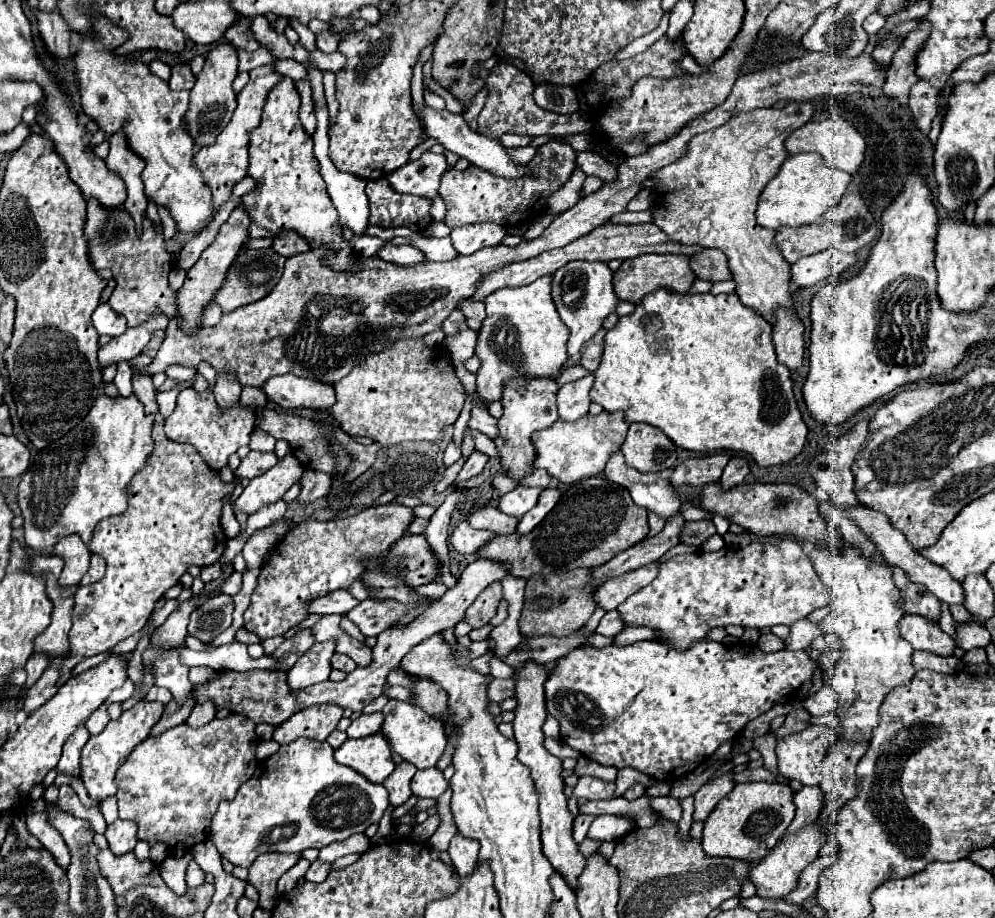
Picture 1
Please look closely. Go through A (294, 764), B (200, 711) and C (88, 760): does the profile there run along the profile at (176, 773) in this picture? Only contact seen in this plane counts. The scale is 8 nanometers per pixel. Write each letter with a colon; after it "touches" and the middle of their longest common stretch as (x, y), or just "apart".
A: touches (229, 799)
B: touches (199, 726)
C: touches (122, 762)

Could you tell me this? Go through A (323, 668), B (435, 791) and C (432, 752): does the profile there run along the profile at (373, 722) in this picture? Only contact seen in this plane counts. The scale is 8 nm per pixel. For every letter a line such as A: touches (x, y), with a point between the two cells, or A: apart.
A: apart
B: apart
C: touches (382, 721)

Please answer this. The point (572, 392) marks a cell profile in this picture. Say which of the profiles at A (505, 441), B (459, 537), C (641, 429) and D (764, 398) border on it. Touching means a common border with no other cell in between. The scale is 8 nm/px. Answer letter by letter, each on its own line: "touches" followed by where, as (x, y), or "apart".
A: touches (556, 403)
B: apart
C: apart
D: touches (591, 387)

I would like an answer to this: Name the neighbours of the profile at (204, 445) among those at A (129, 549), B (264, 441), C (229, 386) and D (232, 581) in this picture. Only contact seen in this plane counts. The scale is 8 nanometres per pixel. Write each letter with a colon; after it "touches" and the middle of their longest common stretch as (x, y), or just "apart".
A: touches (188, 444)
B: touches (249, 437)
C: touches (218, 406)
D: apart

